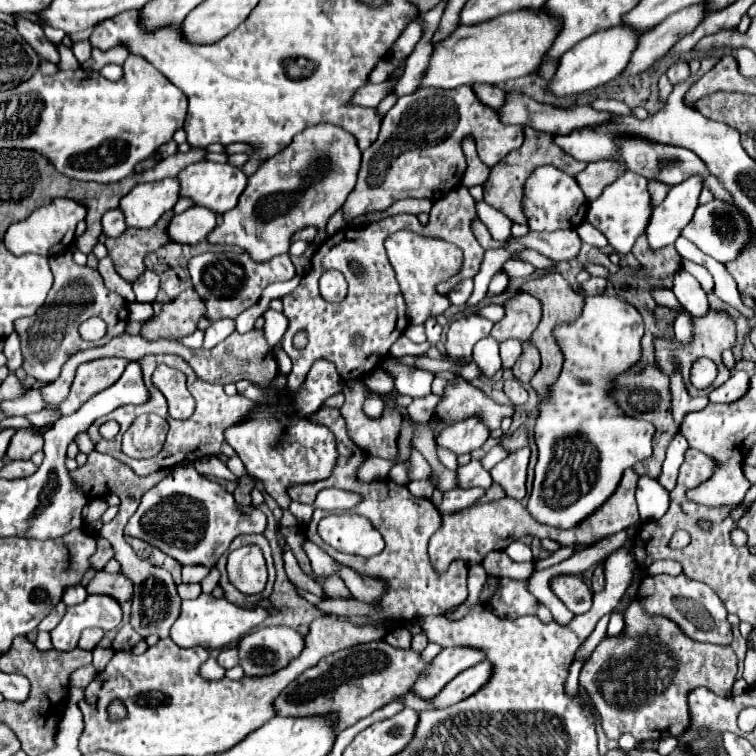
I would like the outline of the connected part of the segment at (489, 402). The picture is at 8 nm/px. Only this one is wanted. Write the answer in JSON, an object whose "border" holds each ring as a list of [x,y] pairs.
{"border":[[[460,374],[450,380],[444,388],[440,404],[436,408],[436,420],[446,424],[456,424],[468,418],[478,418],[486,424],[488,430],[500,428],[504,416],[512,416],[514,406],[496,404],[484,390],[466,382]]]}

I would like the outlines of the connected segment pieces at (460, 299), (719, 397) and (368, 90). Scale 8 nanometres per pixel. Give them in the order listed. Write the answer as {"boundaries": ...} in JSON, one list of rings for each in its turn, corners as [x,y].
{"boundaries":[[[[464,278],[462,282],[458,282],[458,284],[452,288],[452,292],[448,294],[448,300],[450,300],[452,304],[456,304],[456,306],[464,306],[466,300],[470,298],[470,294],[472,294],[472,278]]],[[[734,372],[728,378],[728,382],[724,382],[720,388],[710,392],[710,400],[728,404],[728,402],[734,402],[734,400],[742,398],[744,392],[748,390],[748,380],[750,380],[750,376],[746,372]]],[[[393,80],[361,87],[351,98],[350,104],[376,108],[380,101],[386,97],[387,91],[391,92],[397,83],[398,80]]]]}

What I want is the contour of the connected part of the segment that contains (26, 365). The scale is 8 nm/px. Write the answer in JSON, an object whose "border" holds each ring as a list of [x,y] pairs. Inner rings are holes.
{"border":[[[62,252],[60,256],[50,256],[50,270],[54,274],[54,286],[50,290],[52,298],[48,300],[48,308],[44,306],[42,310],[38,310],[38,316],[20,318],[14,322],[14,330],[20,336],[20,346],[22,346],[22,356],[24,356],[22,368],[26,370],[28,376],[36,378],[36,382],[40,384],[48,384],[56,380],[68,356],[86,348],[104,346],[114,336],[122,334],[128,322],[126,300],[104,286],[104,280],[98,274],[98,270],[88,268],[88,266],[76,266],[70,252]],[[92,316],[102,318],[108,324],[108,330],[102,340],[84,342],[78,334],[78,328],[84,320]]]}

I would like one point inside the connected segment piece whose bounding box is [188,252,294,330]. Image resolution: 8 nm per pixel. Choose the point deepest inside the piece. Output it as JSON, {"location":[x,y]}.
{"location":[228,283]}

